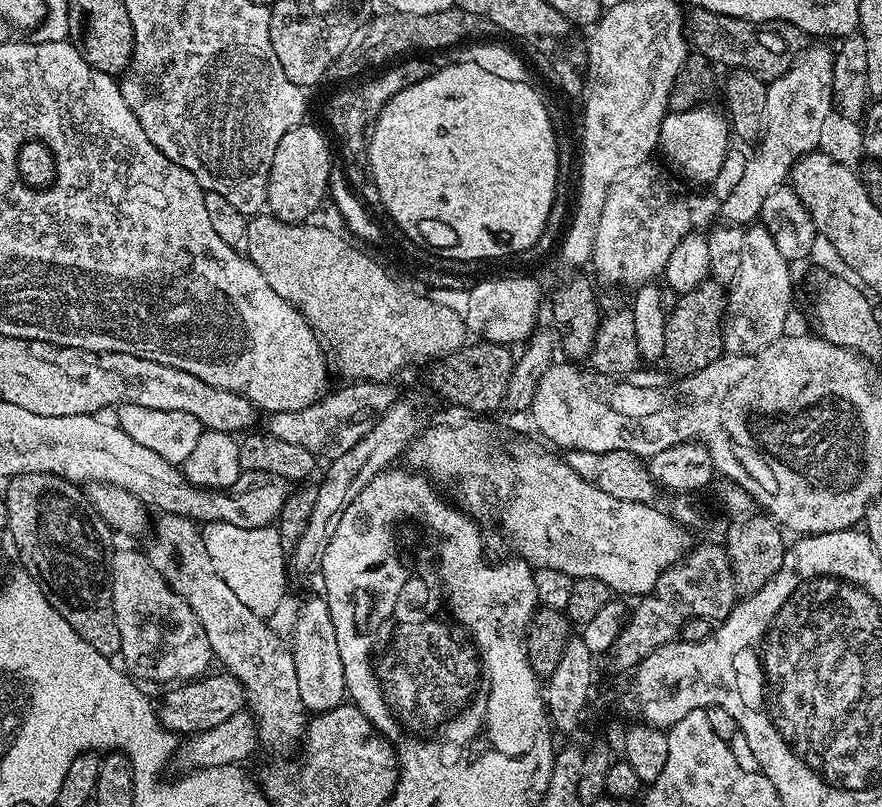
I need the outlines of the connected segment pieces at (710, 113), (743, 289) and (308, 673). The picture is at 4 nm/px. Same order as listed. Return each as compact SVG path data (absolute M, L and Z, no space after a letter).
M697 106L685 112L669 112L660 124L659 147L664 148L664 156L673 164L677 173L681 172L688 180L696 184L711 186L726 162L730 147L730 124L723 111L715 112L709 106Z
M756 224L745 229L741 265L726 296L723 340L727 353L752 355L783 336L792 304L790 268L790 262L779 253L768 228Z
M327 599L308 600L300 608L300 617L292 628L290 651L298 670L298 691L302 694L302 702L309 713L319 714L336 708L346 700L346 678L342 670L342 654L338 654L338 634L334 634L334 622L328 609Z

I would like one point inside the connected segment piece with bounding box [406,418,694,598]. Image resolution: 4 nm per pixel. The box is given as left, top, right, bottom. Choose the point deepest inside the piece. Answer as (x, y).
(552, 518)

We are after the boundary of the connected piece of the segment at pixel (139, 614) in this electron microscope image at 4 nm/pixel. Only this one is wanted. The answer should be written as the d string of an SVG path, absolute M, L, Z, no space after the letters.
M120 548L111 553L110 556L110 579L112 582L112 605L114 606L114 618L118 622L118 634L122 638L122 646L120 647L119 659L124 660L123 667L129 676L137 681L153 680L156 684L171 685L173 682L194 681L202 677L209 671L208 663L213 663L214 657L212 647L206 638L206 630L202 630L202 622L198 622L198 614L194 614L194 610L190 610L190 606L183 598L179 596L170 585L162 578L162 574L158 574L158 570L154 570L154 566L148 561L147 555L143 551L135 552L132 548Z

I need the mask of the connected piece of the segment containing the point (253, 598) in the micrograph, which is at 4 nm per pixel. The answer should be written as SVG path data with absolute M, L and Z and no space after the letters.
M208 522L203 525L202 531L206 550L210 550L210 562L214 562L214 570L222 574L222 582L226 582L226 586L230 586L234 595L248 609L254 610L254 614L272 618L284 600L284 587L290 577L279 527L243 528L226 522Z

